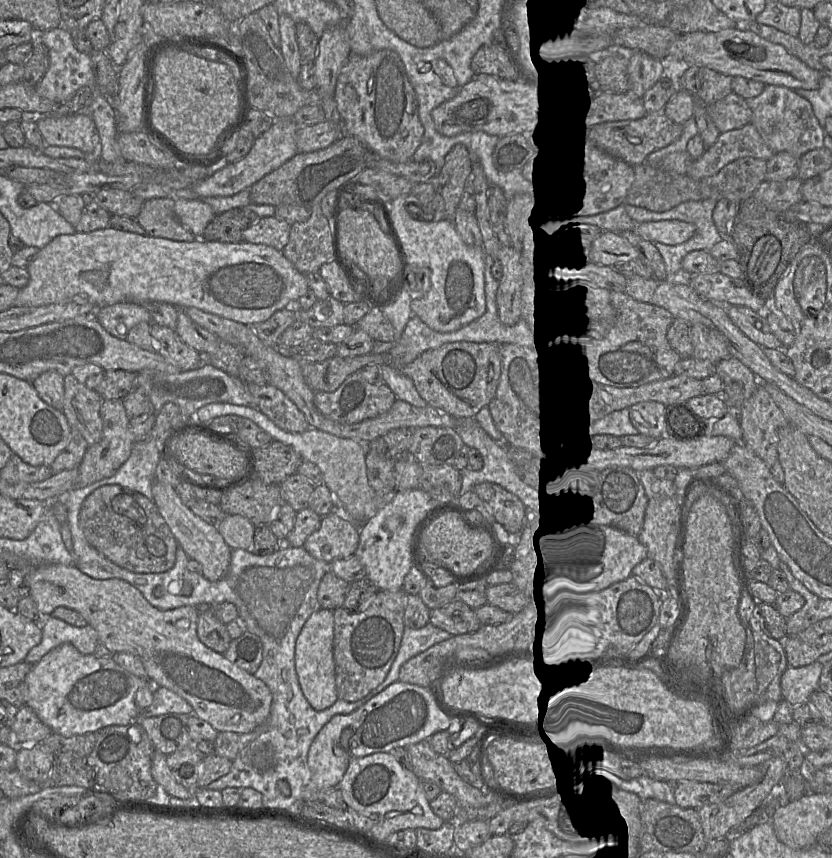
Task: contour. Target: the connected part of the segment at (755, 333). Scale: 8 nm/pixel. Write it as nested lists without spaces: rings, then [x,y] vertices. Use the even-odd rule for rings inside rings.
[[[728,306],[725,310],[732,323],[761,348],[783,348],[781,342],[770,330],[766,318],[743,306]]]

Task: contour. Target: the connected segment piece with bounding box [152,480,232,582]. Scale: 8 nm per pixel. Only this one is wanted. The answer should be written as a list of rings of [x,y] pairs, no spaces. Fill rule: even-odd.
[[[155,480],[152,485],[153,501],[166,521],[171,533],[187,554],[189,559],[196,560],[202,566],[202,575],[211,582],[221,580],[230,567],[232,549],[225,543],[217,527],[206,523],[196,516],[180,499],[170,484]]]

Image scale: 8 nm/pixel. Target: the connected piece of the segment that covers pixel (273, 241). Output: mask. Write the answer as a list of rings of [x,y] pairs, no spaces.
[[[275,215],[260,218],[254,225],[248,226],[242,234],[243,242],[264,244],[282,251],[287,245],[290,225]]]

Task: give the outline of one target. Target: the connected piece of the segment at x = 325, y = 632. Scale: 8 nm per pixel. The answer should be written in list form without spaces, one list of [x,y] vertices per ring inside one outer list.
[[[321,608],[314,612],[305,622],[296,640],[295,668],[302,692],[314,710],[323,711],[338,700],[332,610]]]

